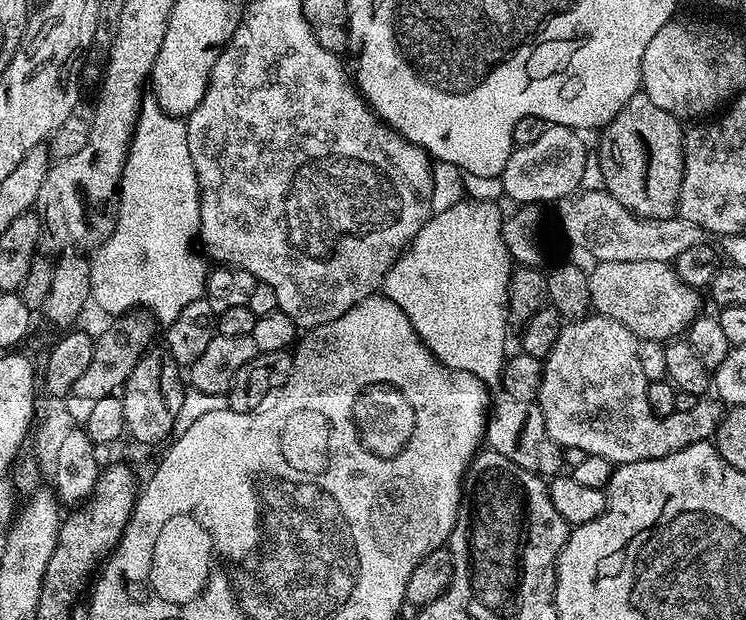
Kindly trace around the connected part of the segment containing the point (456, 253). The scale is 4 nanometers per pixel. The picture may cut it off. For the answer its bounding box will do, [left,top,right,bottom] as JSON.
[382,198,514,390]

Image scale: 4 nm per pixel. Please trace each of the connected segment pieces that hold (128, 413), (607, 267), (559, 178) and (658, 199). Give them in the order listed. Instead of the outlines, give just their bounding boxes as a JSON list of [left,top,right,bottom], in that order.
[[120,351,186,445],[588,260,701,342],[498,124,590,206],[598,94,684,220]]

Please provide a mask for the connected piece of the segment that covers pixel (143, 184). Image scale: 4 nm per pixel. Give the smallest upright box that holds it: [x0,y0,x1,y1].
[90,98,209,318]

